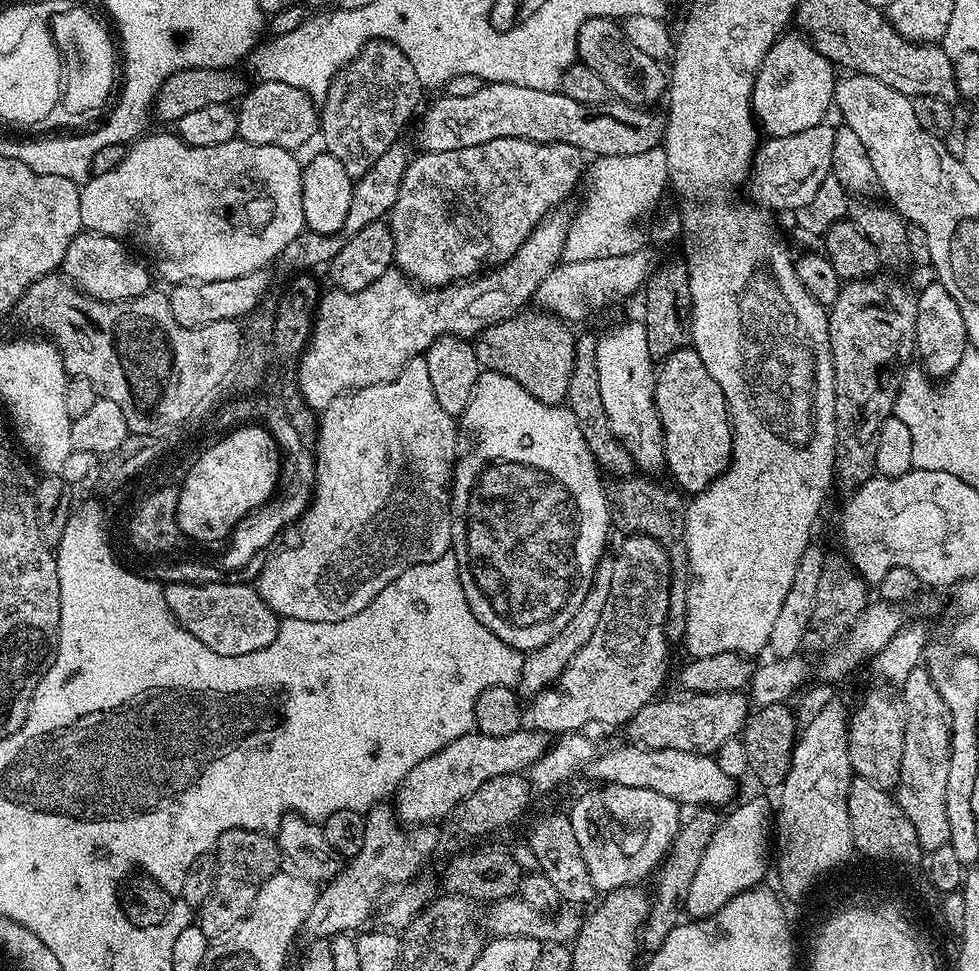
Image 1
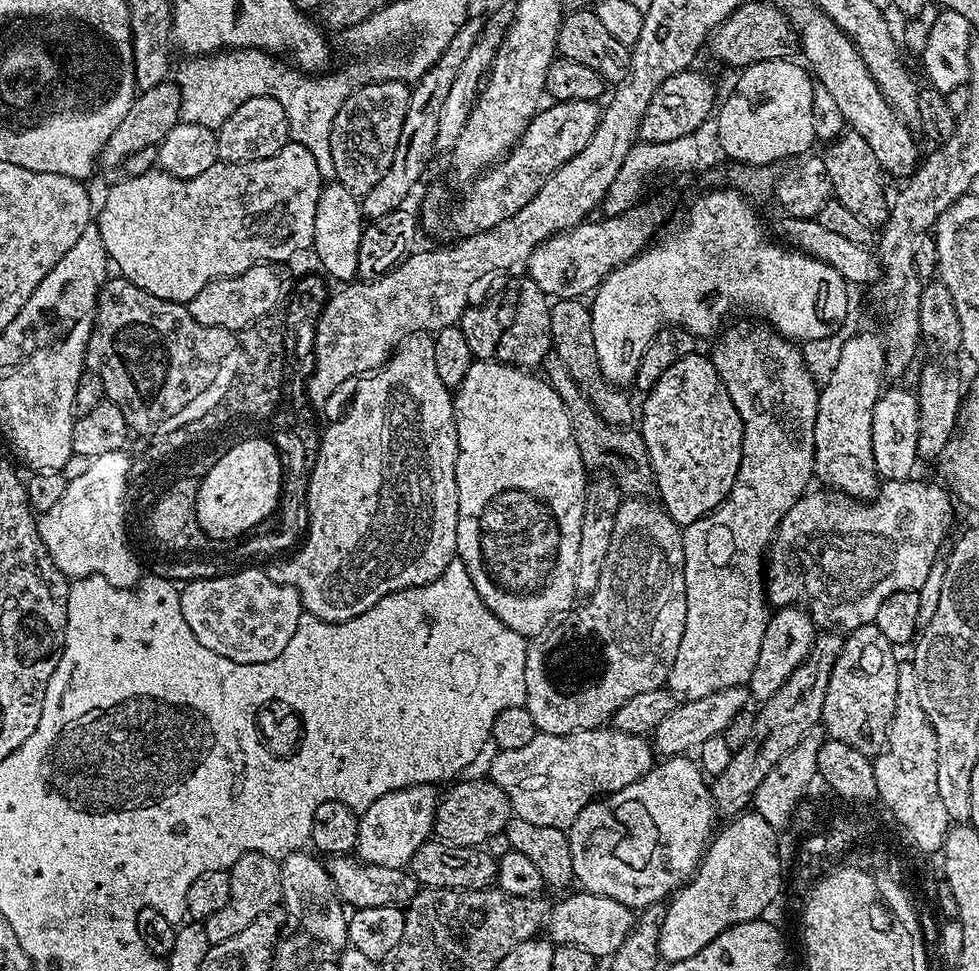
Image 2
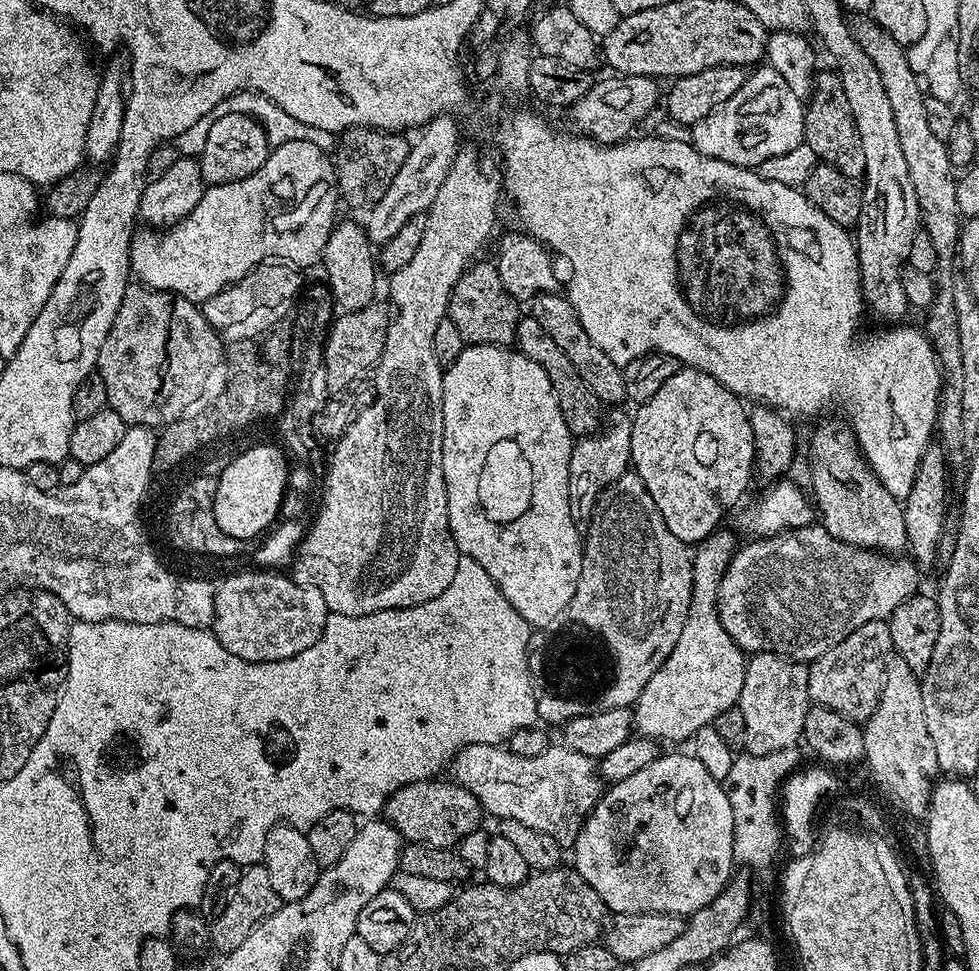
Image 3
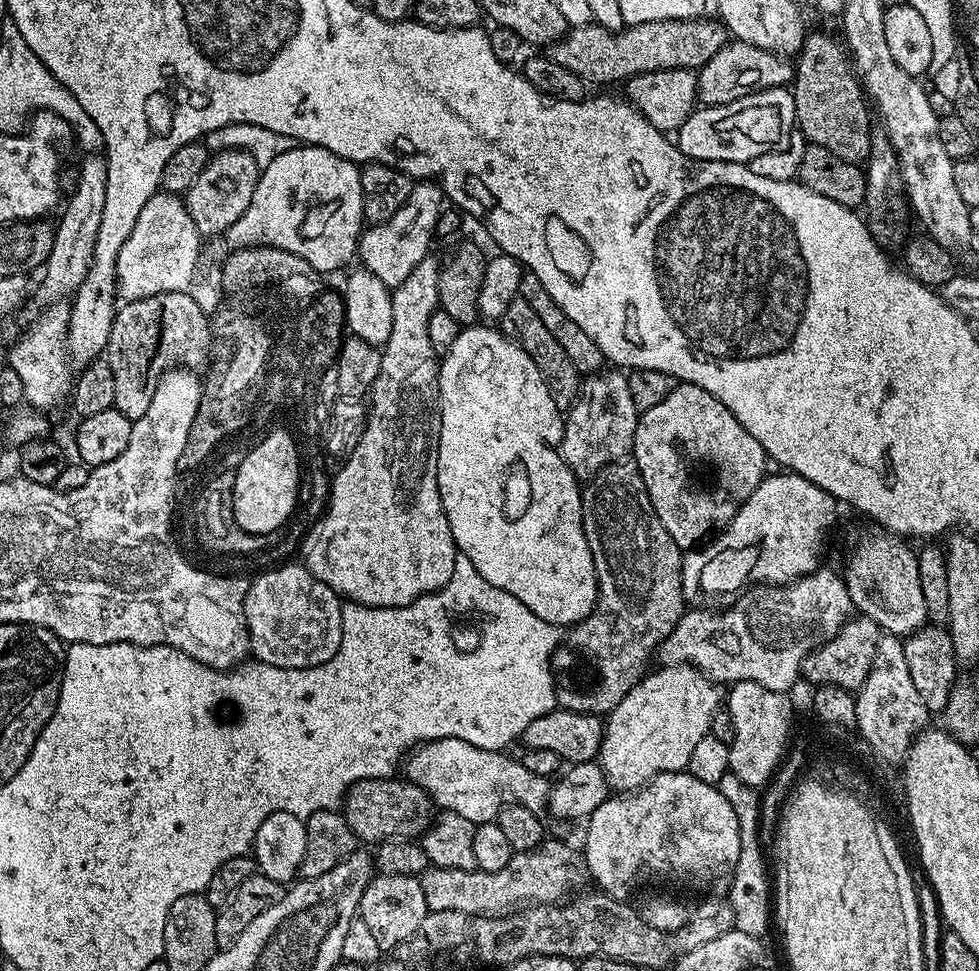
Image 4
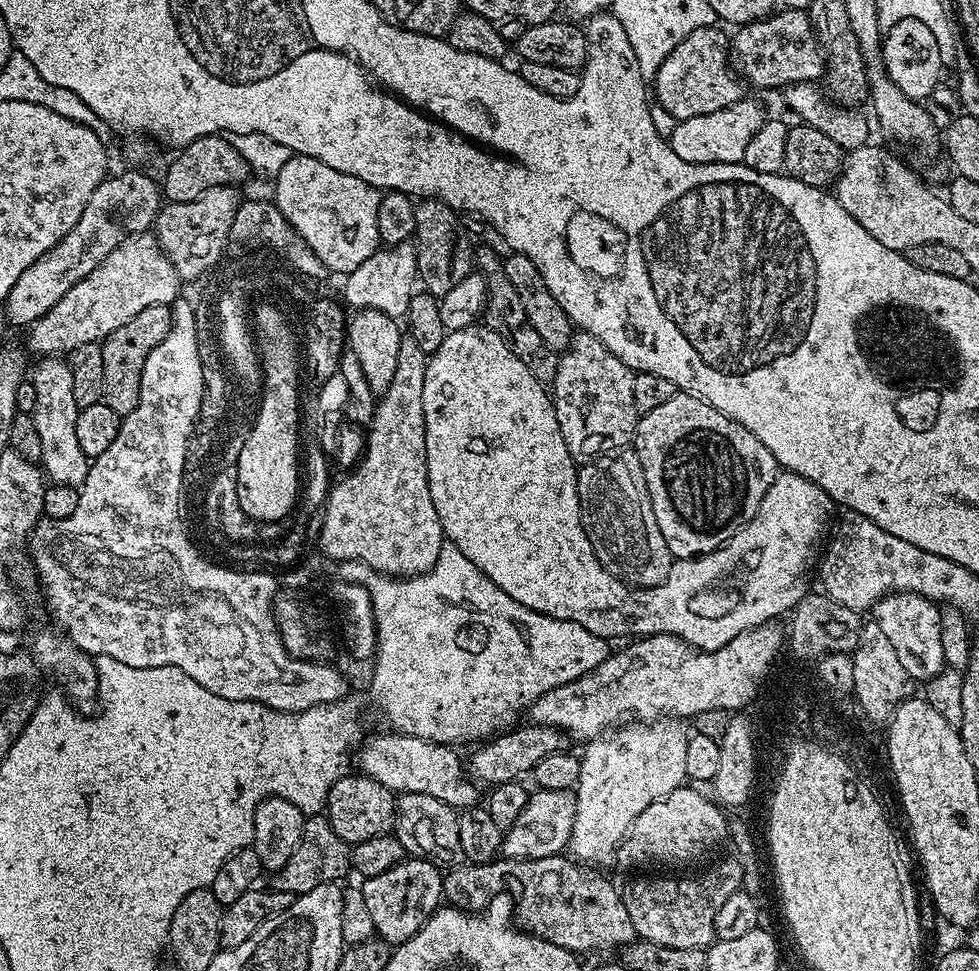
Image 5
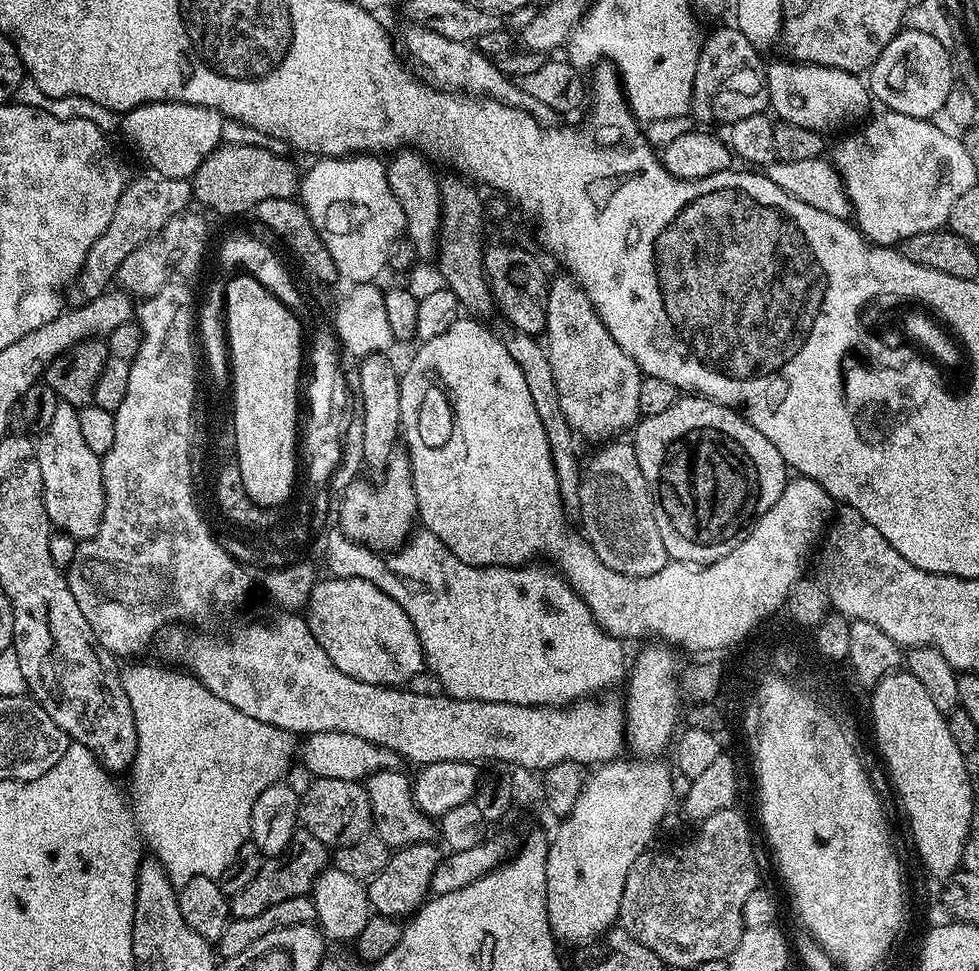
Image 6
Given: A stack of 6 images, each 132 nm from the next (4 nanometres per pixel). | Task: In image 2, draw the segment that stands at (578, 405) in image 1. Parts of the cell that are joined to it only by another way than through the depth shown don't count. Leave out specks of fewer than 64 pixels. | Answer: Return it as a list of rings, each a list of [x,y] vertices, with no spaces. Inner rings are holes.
[[[583,299],[556,300],[550,307],[550,334],[552,335],[552,352],[562,358],[562,366],[570,370],[570,378],[578,382],[578,390],[592,400],[594,410],[610,424],[624,426],[629,423],[628,396],[623,387],[611,384],[602,374],[598,362],[598,350],[594,350],[594,326],[592,309]]]

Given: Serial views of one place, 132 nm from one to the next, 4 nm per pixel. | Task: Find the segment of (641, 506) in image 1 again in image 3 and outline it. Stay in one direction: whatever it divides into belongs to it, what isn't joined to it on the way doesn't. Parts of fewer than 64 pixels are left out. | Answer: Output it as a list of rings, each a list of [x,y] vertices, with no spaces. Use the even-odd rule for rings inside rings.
[[[530,314],[521,315],[514,344],[518,351],[530,358],[530,362],[538,362],[538,366],[546,370],[546,378],[550,378],[550,386],[558,398],[558,410],[562,410],[562,418],[566,418],[566,426],[573,437],[583,438],[601,431],[600,399],[590,390],[590,386],[586,386],[586,382],[582,382],[578,370],[574,370],[570,358],[566,358],[566,353],[555,344],[554,338],[550,338],[550,334],[546,334],[546,330],[542,330],[541,324]]]

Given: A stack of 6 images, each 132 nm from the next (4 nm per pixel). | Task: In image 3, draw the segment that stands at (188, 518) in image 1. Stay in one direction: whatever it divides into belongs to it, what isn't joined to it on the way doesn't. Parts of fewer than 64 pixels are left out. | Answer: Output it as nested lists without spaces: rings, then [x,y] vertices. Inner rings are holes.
[[[256,442],[253,450],[227,469],[225,476],[216,483],[220,488],[216,500],[216,520],[219,525],[231,536],[246,538],[249,542],[255,541],[259,532],[267,533],[280,516],[289,467],[285,454],[283,456],[274,445]]]

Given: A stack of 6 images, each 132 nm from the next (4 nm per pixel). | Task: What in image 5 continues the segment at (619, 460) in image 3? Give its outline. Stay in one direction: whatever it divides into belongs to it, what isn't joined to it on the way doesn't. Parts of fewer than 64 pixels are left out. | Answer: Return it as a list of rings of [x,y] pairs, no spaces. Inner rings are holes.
[[[577,331],[566,351],[557,359],[556,376],[550,382],[550,395],[552,405],[556,407],[562,438],[566,438],[566,450],[570,450],[577,462],[587,462],[623,449],[627,445],[624,443],[627,440],[629,443],[636,435],[638,413],[634,406],[634,373],[588,332]]]

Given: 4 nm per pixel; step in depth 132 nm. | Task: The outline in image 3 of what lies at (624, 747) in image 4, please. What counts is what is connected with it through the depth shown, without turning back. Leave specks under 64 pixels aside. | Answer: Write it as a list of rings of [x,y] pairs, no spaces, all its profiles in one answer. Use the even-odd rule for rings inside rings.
[[[717,530],[712,535],[695,545],[692,552],[692,597],[688,607],[688,621],[682,626],[682,635],[678,637],[678,646],[666,658],[666,662],[646,682],[642,694],[634,705],[634,728],[641,737],[648,737],[655,742],[662,740],[691,741],[695,733],[702,727],[711,725],[714,718],[722,710],[737,707],[742,694],[742,682],[746,678],[746,653],[744,649],[726,634],[720,621],[720,612],[716,609],[716,593],[720,591],[720,583],[724,580],[724,572],[734,555],[732,536],[725,530]]]

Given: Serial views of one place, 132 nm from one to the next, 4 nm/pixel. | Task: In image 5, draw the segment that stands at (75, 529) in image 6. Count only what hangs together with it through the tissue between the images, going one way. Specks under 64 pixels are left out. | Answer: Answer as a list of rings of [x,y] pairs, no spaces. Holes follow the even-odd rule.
[[[44,358],[39,363],[36,369],[31,369],[30,381],[36,391],[36,405],[31,415],[38,438],[42,438],[42,468],[51,483],[79,489],[88,477],[90,457],[82,454],[82,446],[78,446],[78,434],[74,430],[74,422],[78,422],[81,410],[74,402],[74,378],[70,378],[67,359]]]

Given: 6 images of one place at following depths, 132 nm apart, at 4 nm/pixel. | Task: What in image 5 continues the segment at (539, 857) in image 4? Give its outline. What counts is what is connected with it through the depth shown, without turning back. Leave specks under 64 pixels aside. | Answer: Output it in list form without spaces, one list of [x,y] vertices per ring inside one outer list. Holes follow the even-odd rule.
[[[568,854],[533,860],[497,858],[489,864],[465,862],[443,873],[443,899],[462,912],[478,913],[504,892],[512,899],[515,923],[523,931],[577,954],[620,950],[637,939],[634,922],[626,914],[621,889],[596,872]]]

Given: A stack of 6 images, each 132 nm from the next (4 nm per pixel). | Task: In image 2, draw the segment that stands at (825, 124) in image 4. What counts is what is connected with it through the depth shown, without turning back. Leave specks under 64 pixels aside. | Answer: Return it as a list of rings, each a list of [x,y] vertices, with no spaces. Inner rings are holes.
[[[851,130],[845,131],[844,135],[831,141],[825,148],[828,149],[823,149],[822,155],[826,174],[830,174],[833,197],[842,202],[842,206],[846,206],[850,214],[856,215],[869,228],[879,229],[888,220],[890,196],[884,193],[886,176],[878,158],[874,158],[874,150],[866,146],[866,138]]]

